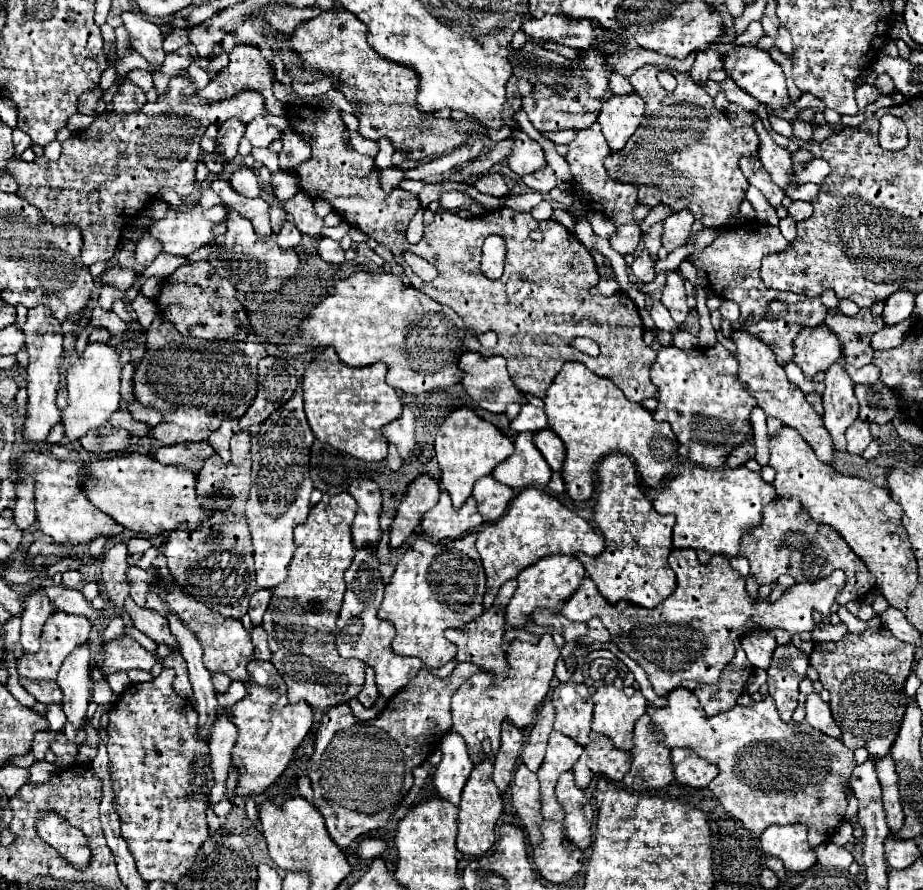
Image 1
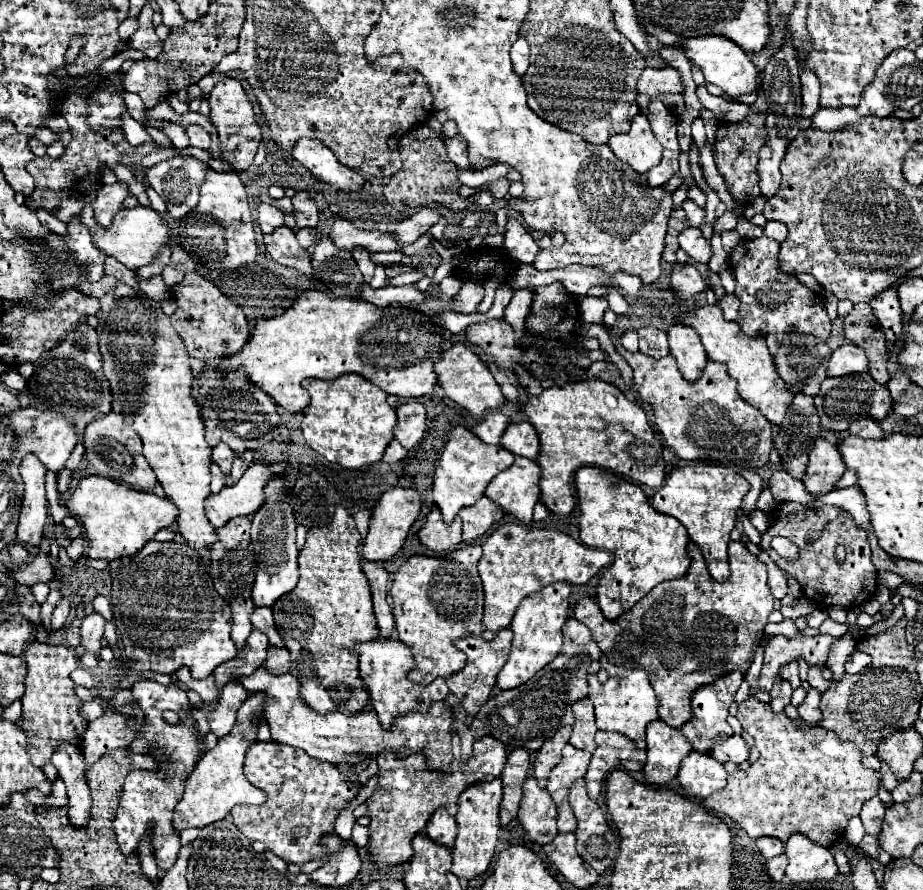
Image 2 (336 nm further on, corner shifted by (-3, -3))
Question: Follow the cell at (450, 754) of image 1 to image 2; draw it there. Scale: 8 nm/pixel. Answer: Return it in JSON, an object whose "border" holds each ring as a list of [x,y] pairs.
{"border":[[[444,806],[438,808],[438,810],[432,814],[432,818],[430,818],[428,826],[426,826],[426,834],[428,834],[428,838],[432,838],[434,842],[444,844],[444,846],[448,846],[448,848],[454,846],[456,830],[458,830],[458,826],[456,826],[456,818],[450,816],[448,810],[446,810]]]}

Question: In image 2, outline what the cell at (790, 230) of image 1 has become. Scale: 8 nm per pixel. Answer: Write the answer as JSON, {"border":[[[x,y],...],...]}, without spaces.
{"border":[[[768,222],[768,224],[764,226],[764,234],[766,234],[768,238],[776,240],[776,242],[784,242],[784,238],[786,238],[786,234],[788,234],[788,228],[786,228],[786,224],[782,224],[782,222]]]}

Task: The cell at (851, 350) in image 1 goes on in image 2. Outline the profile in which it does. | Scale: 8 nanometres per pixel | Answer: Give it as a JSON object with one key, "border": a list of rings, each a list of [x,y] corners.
{"border":[[[856,304],[850,310],[850,314],[844,318],[844,334],[852,344],[860,346],[866,352],[870,360],[868,368],[870,376],[876,382],[886,384],[888,382],[886,338],[870,304]]]}

